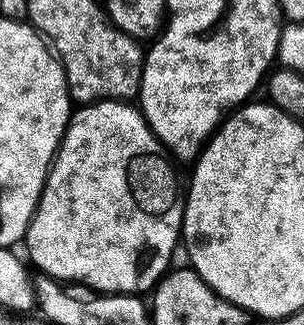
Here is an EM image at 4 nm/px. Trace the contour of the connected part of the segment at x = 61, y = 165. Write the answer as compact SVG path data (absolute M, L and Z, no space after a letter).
M108 100L80 105L72 113L70 122L67 123L67 131L63 133L63 138L59 142L59 151L55 154L55 161L51 164L51 171L47 174L39 203L27 229L25 247L27 246L28 255L26 254L26 257L29 259L30 265L39 274L47 274L60 283L84 282L85 285L92 286L92 291L95 292L139 296L144 293L142 290L154 291L155 285L159 283L160 278L167 273L172 265L171 257L175 254L175 245L177 247L180 245L183 228L183 203L185 201L185 194L181 186L179 190L179 174L175 171L176 163L164 153L164 150L165 147L159 141L159 137L143 119L143 111L139 109L138 105L127 100Z

